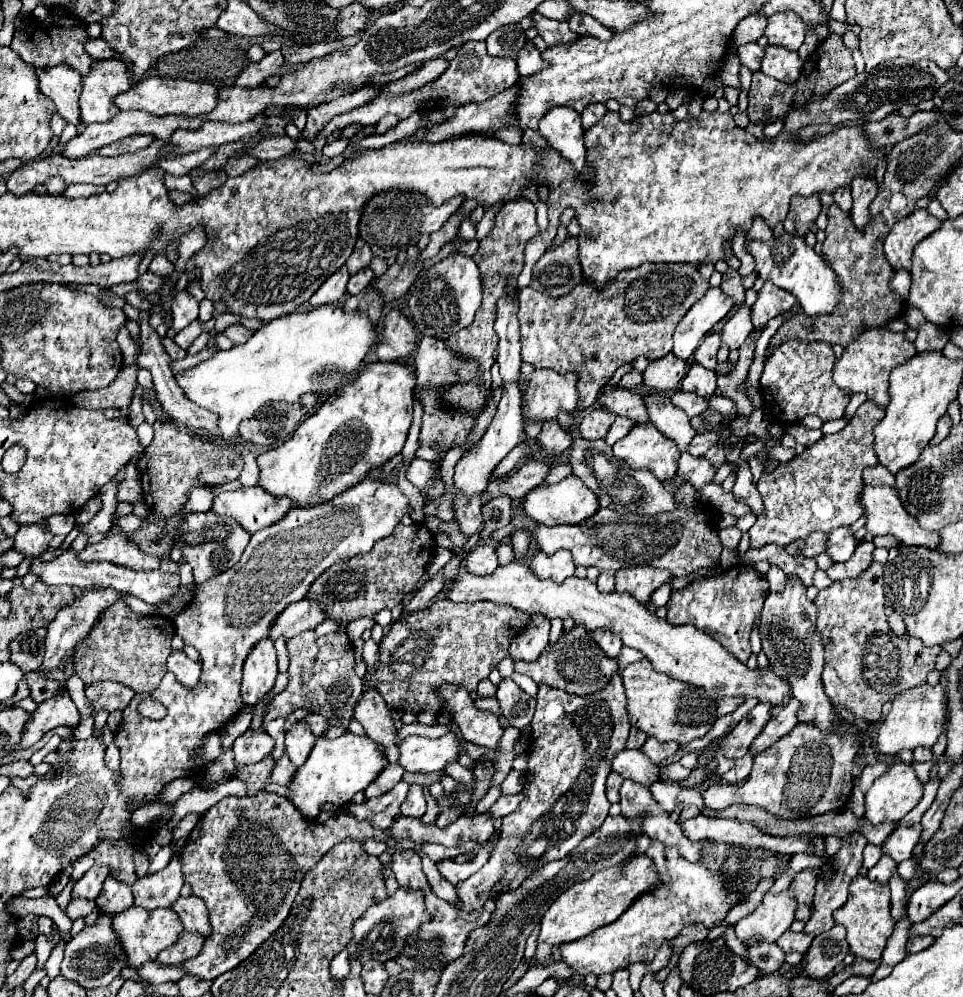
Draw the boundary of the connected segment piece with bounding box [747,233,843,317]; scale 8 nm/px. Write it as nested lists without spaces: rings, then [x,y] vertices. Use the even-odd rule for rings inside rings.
[[[783,233],[779,239],[771,239],[767,243],[753,241],[747,249],[755,257],[755,271],[763,279],[769,279],[777,287],[793,293],[807,317],[829,315],[839,305],[839,299],[843,299],[843,289],[839,287],[837,275],[831,271],[829,265],[825,265],[825,259],[821,255],[817,255],[811,247],[805,245],[803,237]]]

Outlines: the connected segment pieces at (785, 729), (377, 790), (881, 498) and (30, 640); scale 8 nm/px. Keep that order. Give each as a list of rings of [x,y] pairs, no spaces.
[[[791,699],[785,705],[785,709],[763,727],[761,735],[755,737],[755,741],[749,747],[749,753],[757,755],[757,753],[769,749],[777,739],[781,739],[783,735],[787,735],[797,725],[797,709],[799,709],[799,701]]]
[[[387,765],[377,775],[377,779],[373,779],[373,783],[365,789],[365,797],[371,799],[371,797],[379,797],[379,795],[387,793],[391,787],[395,787],[395,783],[401,781],[403,773],[405,773],[405,769],[401,765]]]
[[[867,487],[861,493],[867,515],[867,531],[871,535],[893,535],[903,545],[939,547],[939,531],[923,531],[913,515],[907,515],[893,487]]]
[[[31,629],[25,631],[23,635],[17,635],[11,643],[9,643],[9,655],[11,661],[21,669],[21,671],[35,671],[41,661],[43,661],[43,635],[45,629]]]

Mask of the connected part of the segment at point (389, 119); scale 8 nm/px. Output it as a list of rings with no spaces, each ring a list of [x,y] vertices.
[[[393,114],[385,115],[376,125],[374,134],[384,134],[398,123],[398,117]]]

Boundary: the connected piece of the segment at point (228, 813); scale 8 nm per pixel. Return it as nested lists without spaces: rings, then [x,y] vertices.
[[[259,791],[253,797],[225,797],[213,805],[203,819],[195,825],[195,831],[187,837],[183,849],[183,875],[191,883],[191,893],[201,897],[209,911],[211,935],[207,937],[201,953],[187,963],[179,963],[189,975],[213,981],[221,973],[237,967],[247,959],[289,915],[291,903],[299,891],[303,875],[319,863],[319,859],[343,839],[377,839],[387,843],[389,839],[411,839],[413,843],[441,843],[445,847],[459,847],[467,841],[485,843],[495,831],[495,819],[481,813],[477,817],[463,815],[447,829],[439,829],[435,823],[423,823],[421,819],[399,817],[395,827],[379,831],[365,821],[357,821],[347,813],[325,825],[305,821],[293,803],[277,793]]]

